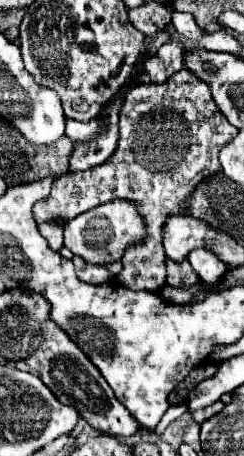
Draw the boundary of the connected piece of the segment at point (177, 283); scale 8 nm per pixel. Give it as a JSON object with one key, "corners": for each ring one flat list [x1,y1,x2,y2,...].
{"corners":[[167,259,167,285,185,289,185,287,199,285,199,277,197,273,193,273,187,259,183,263,173,263]]}

